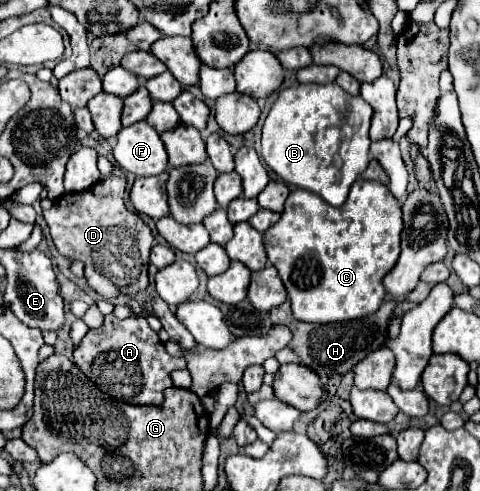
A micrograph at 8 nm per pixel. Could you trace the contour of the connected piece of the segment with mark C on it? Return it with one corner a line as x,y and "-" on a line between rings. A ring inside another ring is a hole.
359,177
341,207
331,207
311,191
295,189
281,219
263,235
267,257
283,277
293,317
321,325
375,313
385,299
383,277
399,259
401,227
399,201
377,181

